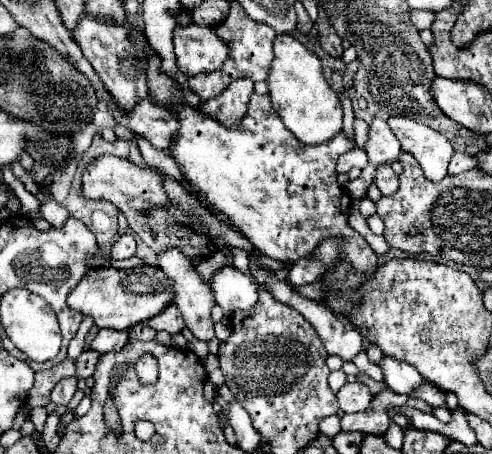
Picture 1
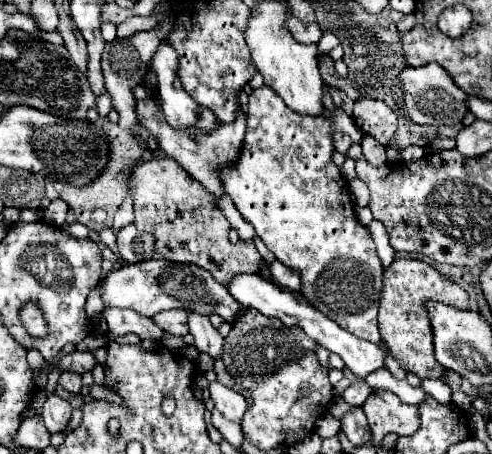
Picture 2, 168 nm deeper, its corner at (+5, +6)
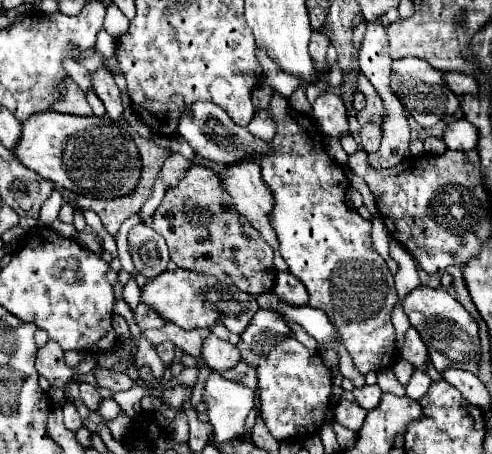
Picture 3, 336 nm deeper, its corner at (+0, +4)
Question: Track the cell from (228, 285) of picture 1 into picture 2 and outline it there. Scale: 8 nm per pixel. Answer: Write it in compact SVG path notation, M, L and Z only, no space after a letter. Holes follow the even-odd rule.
M239 274L231 280L231 284L227 286L231 296L243 304L245 308L255 308L259 310L263 316L273 316L279 318L285 326L299 326L309 338L313 338L317 344L321 344L323 348L327 348L333 354L339 354L345 362L345 366L357 376L357 378L367 378L373 370L383 366L383 356L385 356L385 348L379 344L371 344L367 340L361 340L357 336L351 336L347 330L339 328L331 318L327 318L321 310L317 310L311 304L299 302L295 300L295 296L291 296L291 292L287 290L279 290L275 284L271 284L267 278L263 278L261 274Z

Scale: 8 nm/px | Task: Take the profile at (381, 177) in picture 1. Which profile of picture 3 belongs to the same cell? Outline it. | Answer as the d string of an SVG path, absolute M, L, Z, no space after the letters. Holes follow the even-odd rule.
M364 126L360 130L360 138L362 138L362 148L370 154L370 152L376 152L380 148L380 140L382 140L382 130L376 128L376 126Z

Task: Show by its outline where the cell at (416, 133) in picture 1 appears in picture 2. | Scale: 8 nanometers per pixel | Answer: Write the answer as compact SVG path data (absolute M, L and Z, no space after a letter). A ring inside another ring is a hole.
M361 98L355 102L353 108L355 124L365 132L377 138L383 146L389 144L391 136L397 130L397 118L395 112L383 104L383 100L377 98Z

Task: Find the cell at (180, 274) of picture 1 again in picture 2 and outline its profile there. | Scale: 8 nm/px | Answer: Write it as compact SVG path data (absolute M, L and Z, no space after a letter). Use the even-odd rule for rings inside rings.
M189 312L189 330L195 338L195 346L199 352L209 354L211 358L221 358L223 354L223 336L211 326L207 316L197 312Z

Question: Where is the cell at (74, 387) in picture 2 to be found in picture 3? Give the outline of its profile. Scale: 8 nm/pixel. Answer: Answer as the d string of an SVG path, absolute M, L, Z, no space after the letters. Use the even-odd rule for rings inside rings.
M82 382L80 384L80 396L82 396L82 400L84 400L84 404L90 408L90 410L96 410L98 408L98 404L100 404L100 394L98 394L98 390L94 388L94 386L90 386L90 384L86 384L86 382Z

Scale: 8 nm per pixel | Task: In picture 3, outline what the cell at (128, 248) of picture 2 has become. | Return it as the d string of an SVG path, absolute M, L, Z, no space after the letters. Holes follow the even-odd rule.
M146 224L134 226L128 234L128 244L134 266L142 276L152 280L166 270L170 260L166 240L160 234L156 234L150 226Z

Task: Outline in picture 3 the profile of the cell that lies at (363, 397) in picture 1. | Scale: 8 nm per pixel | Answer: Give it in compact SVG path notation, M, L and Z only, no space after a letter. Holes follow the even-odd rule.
M378 384L374 386L362 386L362 388L354 388L354 396L356 396L356 402L366 408L366 410L372 410L376 408L376 404L380 402L380 396L382 396L382 390L378 388Z

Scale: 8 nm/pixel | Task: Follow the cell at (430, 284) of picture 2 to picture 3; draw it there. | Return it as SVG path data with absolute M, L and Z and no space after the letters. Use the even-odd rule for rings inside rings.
M408 328L406 332L406 338L404 338L404 350L402 350L402 358L408 360L414 368L426 372L428 370L428 362L430 362L430 356L428 356L428 350L426 350L426 344L422 342L420 334L416 328Z

